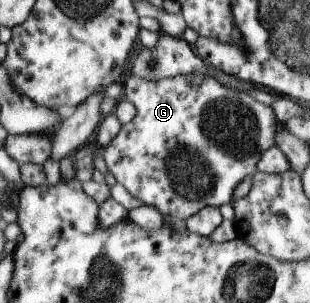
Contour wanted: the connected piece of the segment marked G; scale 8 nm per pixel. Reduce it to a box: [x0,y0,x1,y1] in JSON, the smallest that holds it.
[72,73,279,219]

